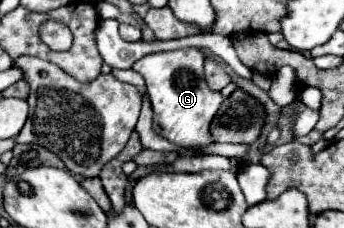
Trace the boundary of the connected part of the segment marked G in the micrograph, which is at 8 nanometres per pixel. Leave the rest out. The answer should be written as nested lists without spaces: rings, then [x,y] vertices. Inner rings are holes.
[[[199,48],[147,54],[133,64],[133,70],[145,78],[153,106],[153,130],[169,142],[183,148],[205,148],[213,144],[211,120],[219,110],[223,96],[209,90],[203,76],[203,54]]]

